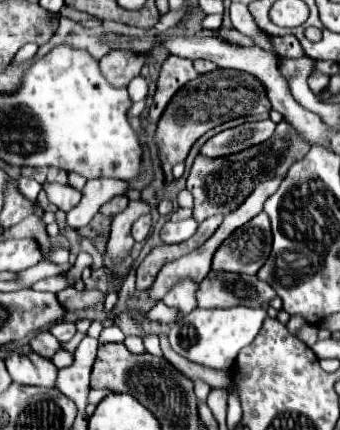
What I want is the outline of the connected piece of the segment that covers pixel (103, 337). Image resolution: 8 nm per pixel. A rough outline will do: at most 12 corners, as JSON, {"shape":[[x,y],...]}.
{"shape":[[117,325],[105,327],[99,343],[123,341],[123,331]]}

